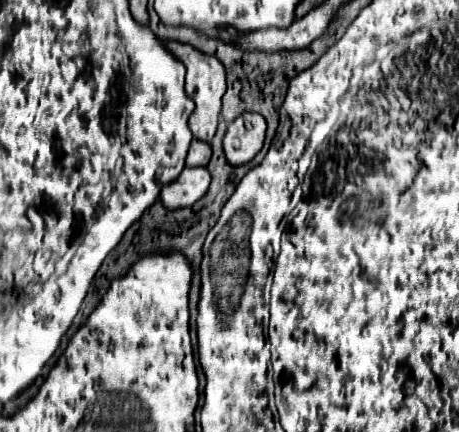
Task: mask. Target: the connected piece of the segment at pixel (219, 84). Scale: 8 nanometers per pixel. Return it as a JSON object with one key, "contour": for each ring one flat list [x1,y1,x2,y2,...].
{"contour":[[165,42,165,46,171,54,175,54,175,58,181,58,181,62,187,70,187,74,185,74,185,92,195,102,195,112,189,118,189,128,191,128,195,138,199,138,203,142,211,142,211,138,215,136,215,130,217,130,221,98,225,94,225,68,217,58,205,56,199,50,187,46,187,44]]}

